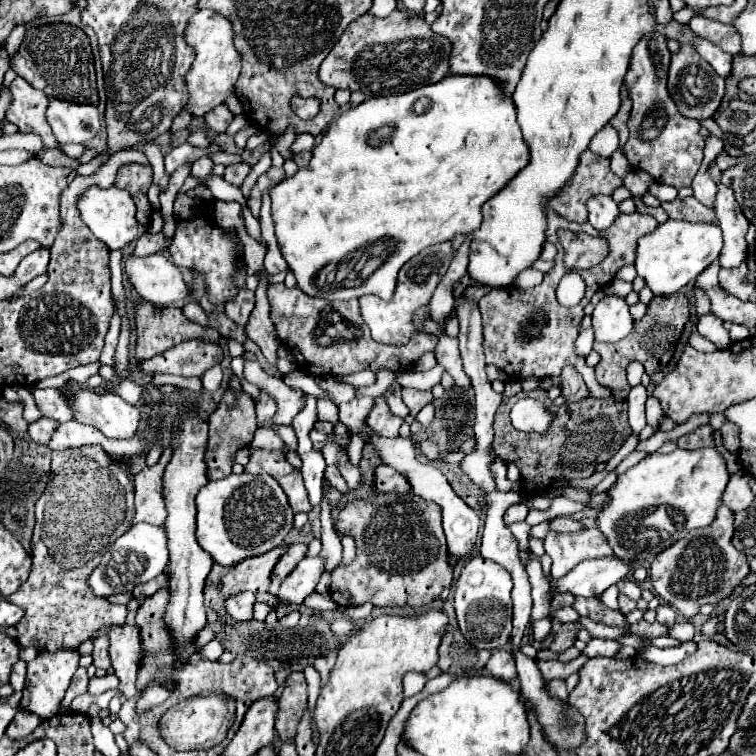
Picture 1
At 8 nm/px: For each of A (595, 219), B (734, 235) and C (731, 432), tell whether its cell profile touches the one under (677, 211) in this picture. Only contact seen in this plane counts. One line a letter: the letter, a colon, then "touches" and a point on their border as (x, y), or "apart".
A: apart
B: touches (715, 215)
C: apart

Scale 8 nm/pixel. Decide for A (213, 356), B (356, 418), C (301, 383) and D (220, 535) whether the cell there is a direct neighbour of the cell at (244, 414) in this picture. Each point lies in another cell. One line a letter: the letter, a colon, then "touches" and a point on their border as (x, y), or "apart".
A: apart
B: apart
C: apart
D: touches (221, 478)

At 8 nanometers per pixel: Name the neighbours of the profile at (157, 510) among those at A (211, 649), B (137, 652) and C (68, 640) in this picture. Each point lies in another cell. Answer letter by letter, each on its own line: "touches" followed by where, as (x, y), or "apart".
A: apart
B: apart
C: touches (133, 500)

